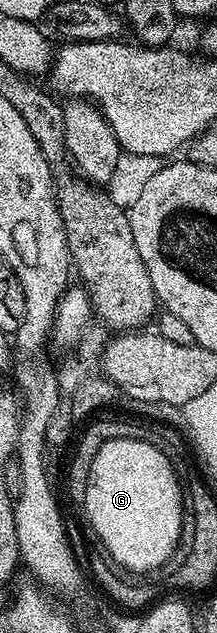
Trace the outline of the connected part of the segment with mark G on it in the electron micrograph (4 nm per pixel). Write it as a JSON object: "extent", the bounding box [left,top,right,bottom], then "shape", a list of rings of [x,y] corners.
{"extent":[86,436,182,572],"shape":[[[142,436],[133,438],[117,438],[116,440],[108,440],[108,444],[104,444],[104,448],[100,448],[100,452],[96,452],[96,460],[92,460],[92,468],[90,469],[86,482],[86,518],[90,521],[90,526],[94,529],[93,537],[101,542],[107,554],[118,561],[119,566],[123,566],[125,570],[137,570],[139,572],[154,572],[161,568],[170,555],[173,554],[178,547],[178,540],[182,537],[182,487],[180,485],[179,475],[176,473],[175,463],[167,458],[163,450],[159,450],[153,442]]]}

